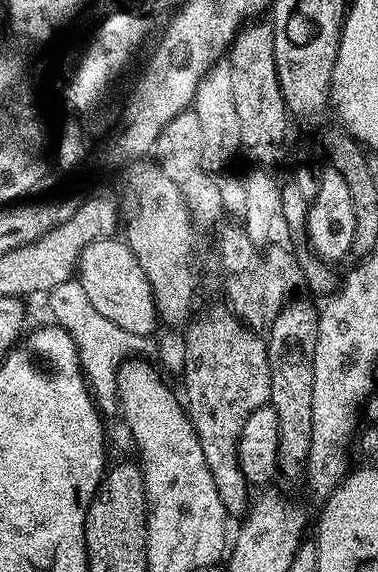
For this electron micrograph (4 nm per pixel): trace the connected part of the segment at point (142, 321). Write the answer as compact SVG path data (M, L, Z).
M116 236L99 238L94 240L80 253L80 265L78 267L78 279L87 299L94 304L94 309L101 316L112 321L118 327L125 329L128 333L140 335L151 335L151 330L158 326L158 315L156 313L156 302L152 299L152 289L146 280L146 272L142 272L142 264L130 252L127 242Z

